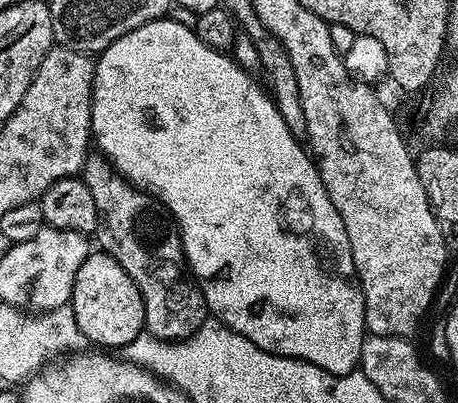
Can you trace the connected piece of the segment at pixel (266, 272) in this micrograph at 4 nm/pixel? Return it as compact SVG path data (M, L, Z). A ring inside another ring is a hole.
M170 19L150 21L141 27L137 27L133 31L129 31L125 35L121 35L121 39L117 39L111 46L98 54L97 60L95 61L93 91L91 92L91 136L94 144L96 146L99 144L100 149L98 150L116 169L118 169L123 177L127 178L132 185L140 189L146 189L152 197L162 201L163 204L166 205L167 212L174 217L175 224L178 225L180 233L183 234L183 255L186 264L189 266L190 276L194 278L199 286L199 290L202 291L210 316L214 318L214 320L220 321L223 325L228 325L233 331L237 331L237 335L245 335L250 341L257 343L257 347L261 347L273 355L297 357L300 361L308 361L317 367L321 367L325 371L329 371L334 377L356 372L365 336L365 326L363 323L363 290L360 289L358 280L356 280L355 264L353 263L353 255L351 254L351 248L349 247L349 235L345 235L345 223L341 223L341 215L337 211L337 207L333 207L333 203L329 199L329 195L321 183L319 168L315 166L315 162L310 152L301 144L300 138L293 136L289 131L289 127L285 127L285 119L281 119L281 115L277 111L277 107L272 100L272 94L268 92L263 85L262 87L259 86L258 83L255 82L255 79L253 79L252 74L244 71L244 69L228 56L226 52L218 49L211 49L205 43L201 43L201 39L195 33L194 29L181 27L181 23L177 23Z

